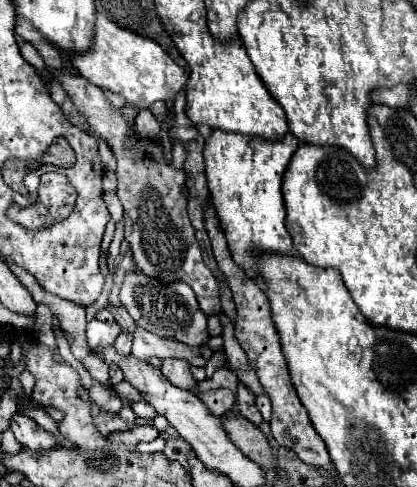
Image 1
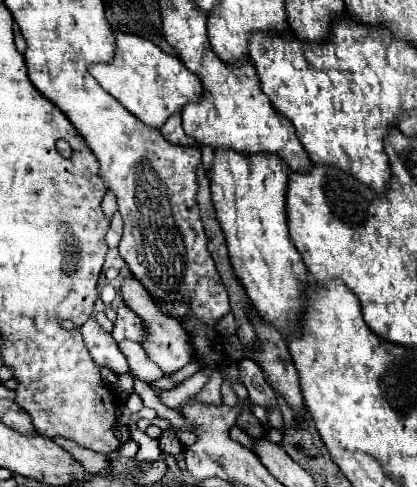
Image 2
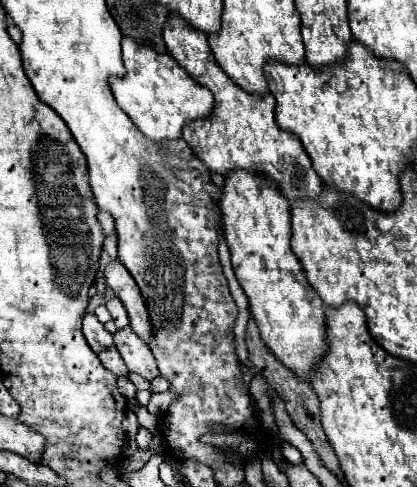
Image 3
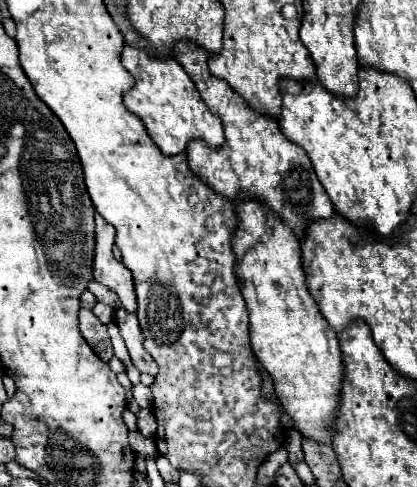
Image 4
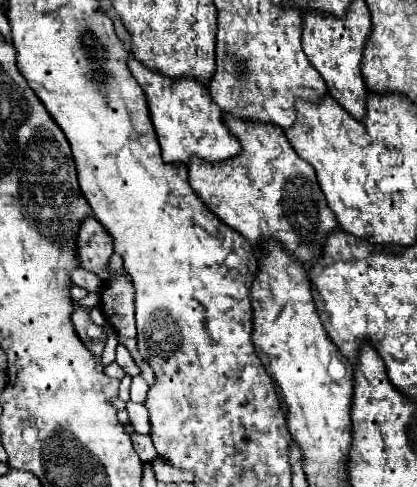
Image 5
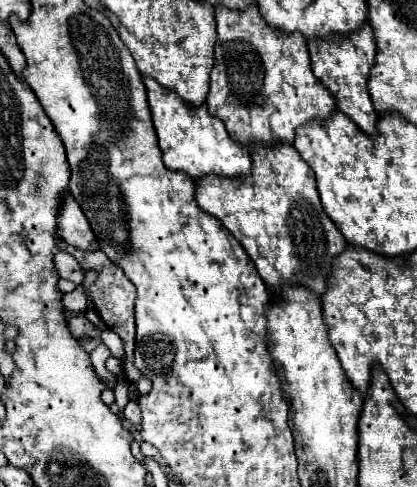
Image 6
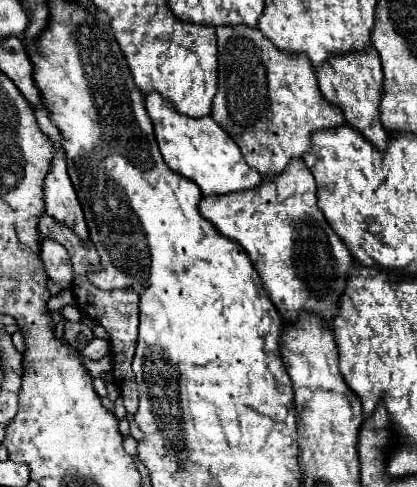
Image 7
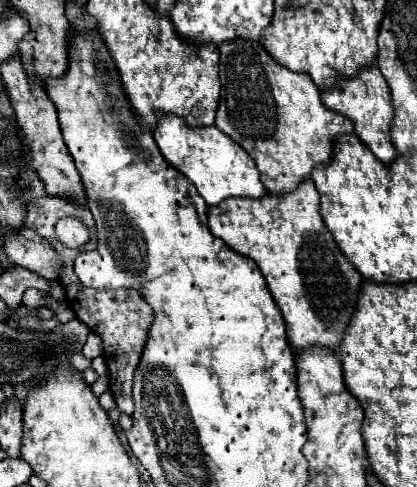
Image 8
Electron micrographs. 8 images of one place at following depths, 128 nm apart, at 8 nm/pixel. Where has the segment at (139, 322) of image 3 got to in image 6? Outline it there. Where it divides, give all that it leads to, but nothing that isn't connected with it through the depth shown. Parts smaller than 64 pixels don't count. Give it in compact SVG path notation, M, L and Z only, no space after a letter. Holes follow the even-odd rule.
M66 194L64 200L64 208L60 210L58 216L58 234L62 240L66 240L66 244L82 250L82 252L90 252L90 250L100 250L96 236L82 212L82 208L74 202L74 198L70 194Z

